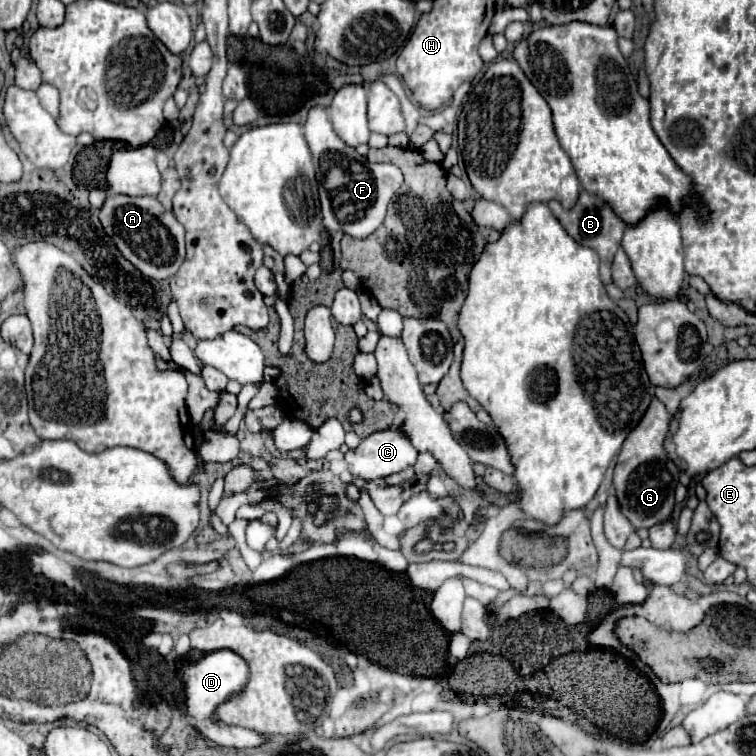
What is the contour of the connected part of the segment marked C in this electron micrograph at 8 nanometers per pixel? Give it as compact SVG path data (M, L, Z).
M385 429L371 433L355 451L347 451L345 461L353 477L369 481L415 465L417 451L397 429Z

